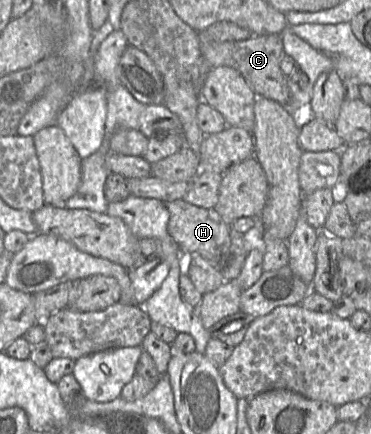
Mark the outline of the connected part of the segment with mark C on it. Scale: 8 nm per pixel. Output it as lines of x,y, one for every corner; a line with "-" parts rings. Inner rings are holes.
281,34
253,36
242,41
223,43
200,41
200,51
211,68
228,66
240,72
257,96
272,99
282,105
289,102
289,79
280,69
281,57
284,55

